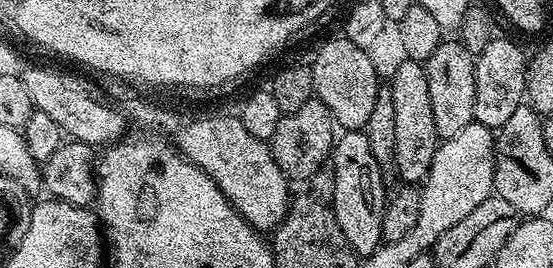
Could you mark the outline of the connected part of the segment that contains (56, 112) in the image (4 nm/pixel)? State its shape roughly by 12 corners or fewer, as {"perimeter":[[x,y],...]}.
{"perimeter":[[38,67],[29,93],[69,140],[116,144],[127,120],[77,76]]}

